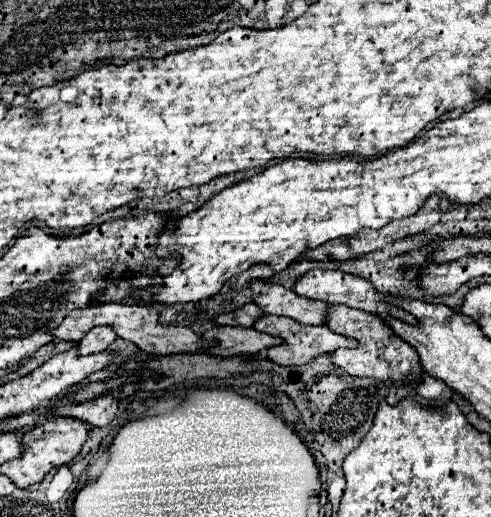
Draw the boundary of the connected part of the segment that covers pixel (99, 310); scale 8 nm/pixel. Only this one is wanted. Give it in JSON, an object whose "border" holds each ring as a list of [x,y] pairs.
{"border":[[[101,304],[101,306],[87,306],[83,312],[71,312],[67,320],[59,328],[55,328],[55,336],[59,340],[69,340],[69,342],[79,342],[85,332],[89,332],[93,326],[111,326],[115,334],[123,340],[129,340],[137,344],[143,352],[147,354],[157,354],[157,356],[169,356],[169,354],[179,354],[179,352],[203,352],[205,344],[203,338],[197,336],[191,328],[181,328],[181,326],[163,326],[157,322],[157,310],[153,306],[127,306],[127,304]]]}

